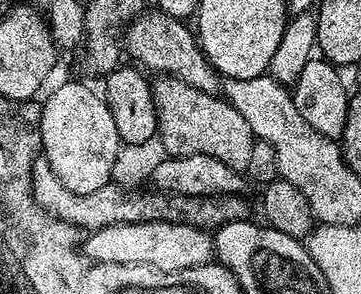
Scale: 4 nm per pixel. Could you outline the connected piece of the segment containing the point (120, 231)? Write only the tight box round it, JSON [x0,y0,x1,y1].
[86,223,215,271]

